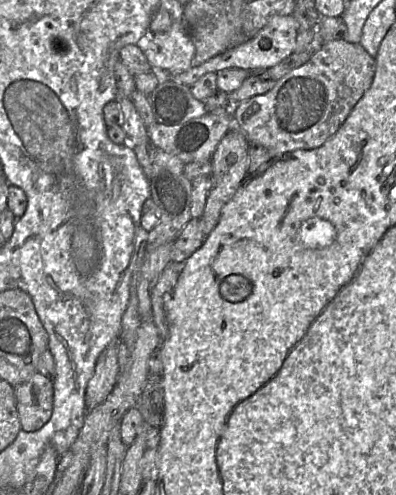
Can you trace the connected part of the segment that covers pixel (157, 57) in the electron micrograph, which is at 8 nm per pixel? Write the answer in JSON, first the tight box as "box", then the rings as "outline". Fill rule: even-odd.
{"box":[137,21,195,75],"outline":[[[184,21],[174,23],[170,30],[166,32],[143,36],[137,45],[144,51],[152,69],[160,69],[175,75],[193,66],[195,46]]]}

